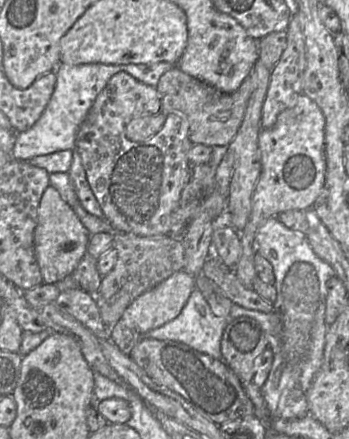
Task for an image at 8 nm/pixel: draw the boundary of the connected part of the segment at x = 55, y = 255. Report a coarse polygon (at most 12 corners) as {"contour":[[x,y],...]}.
{"contour":[[49,185],[34,249],[44,284],[73,274],[92,235]]}

